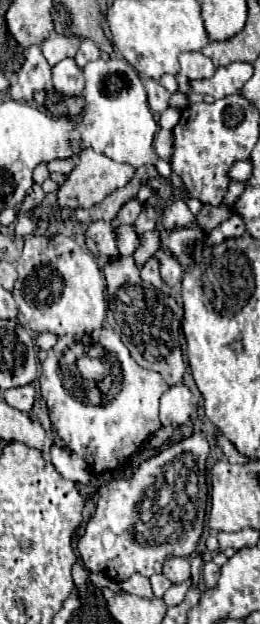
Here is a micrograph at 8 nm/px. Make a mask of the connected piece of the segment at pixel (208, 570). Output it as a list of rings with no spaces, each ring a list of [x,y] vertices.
[[[207,562],[205,566],[203,566],[203,576],[205,576],[205,582],[207,582],[207,586],[215,586],[217,584],[217,580],[219,580],[219,566],[215,564],[215,562]]]

